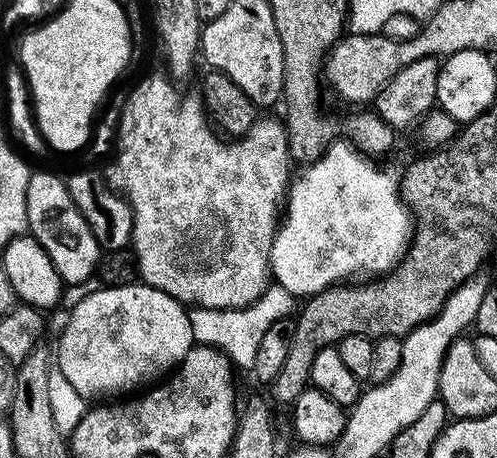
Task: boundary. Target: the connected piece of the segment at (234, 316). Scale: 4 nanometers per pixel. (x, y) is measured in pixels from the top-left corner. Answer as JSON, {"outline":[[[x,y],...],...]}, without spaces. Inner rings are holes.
{"outline":[[[270,284],[259,296],[259,300],[255,300],[250,306],[238,310],[216,310],[206,306],[195,306],[189,310],[189,319],[194,343],[222,350],[234,367],[252,368],[255,364],[255,351],[259,349],[259,340],[263,340],[263,332],[267,332],[267,328],[271,328],[275,320],[290,317],[294,310],[293,294],[287,292],[287,288]]]}

